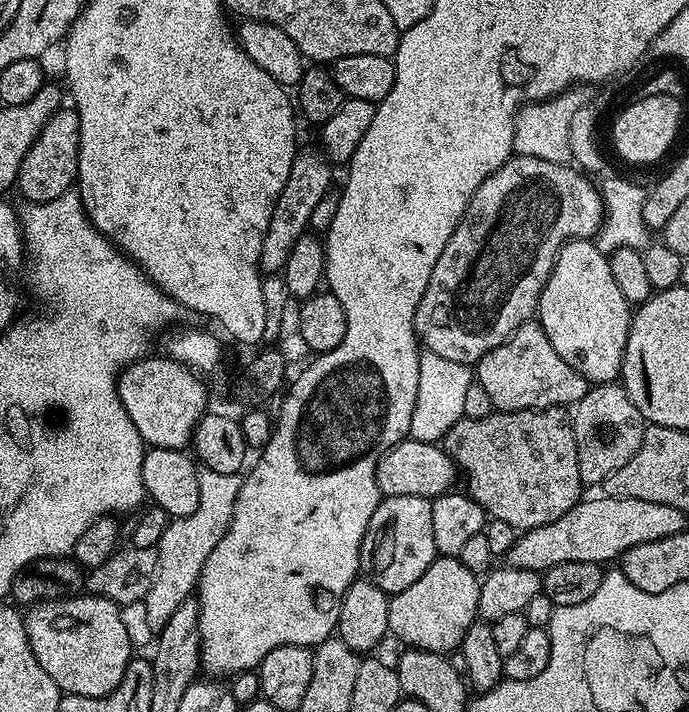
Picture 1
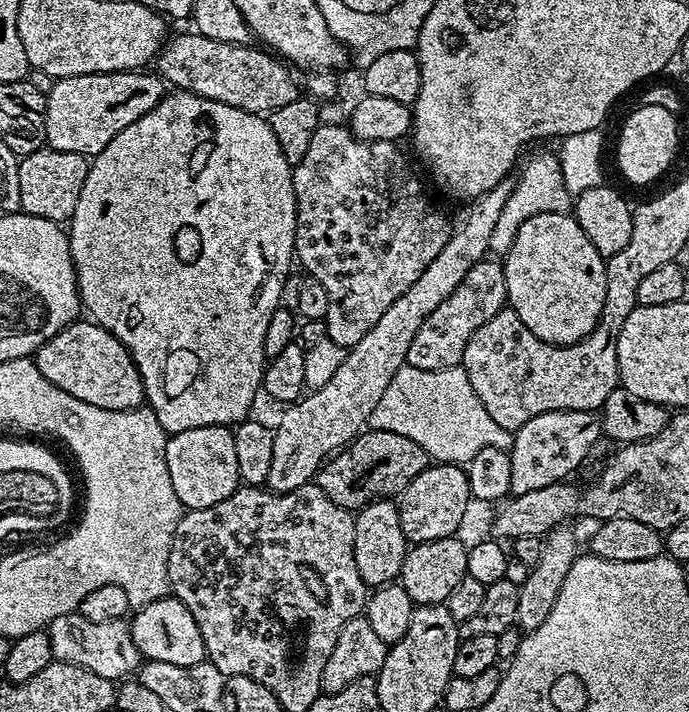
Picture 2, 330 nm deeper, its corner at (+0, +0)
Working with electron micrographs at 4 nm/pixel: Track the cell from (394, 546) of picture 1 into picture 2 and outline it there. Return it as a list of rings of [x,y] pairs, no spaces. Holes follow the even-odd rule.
[[[433,463],[398,497],[402,534],[409,545],[434,542],[438,538],[456,536],[460,523],[468,512],[472,491],[468,485],[468,473],[461,465]]]

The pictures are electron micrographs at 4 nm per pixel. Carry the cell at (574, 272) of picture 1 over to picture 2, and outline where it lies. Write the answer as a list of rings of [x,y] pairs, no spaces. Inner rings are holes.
[[[568,212],[534,214],[534,218],[526,218],[526,222],[522,222],[522,226],[518,226],[514,242],[502,260],[504,277],[508,287],[507,307],[512,308],[514,314],[518,314],[518,318],[522,318],[522,322],[526,322],[526,330],[530,330],[530,334],[538,334],[538,338],[542,338],[551,344],[576,344],[578,341],[586,339],[594,330],[594,326],[600,321],[602,306],[606,302],[606,294],[608,293],[608,279],[604,269],[605,263],[605,257],[600,256],[598,250],[594,250],[590,238],[586,238],[586,234],[582,234],[582,226],[578,226],[575,215]]]

